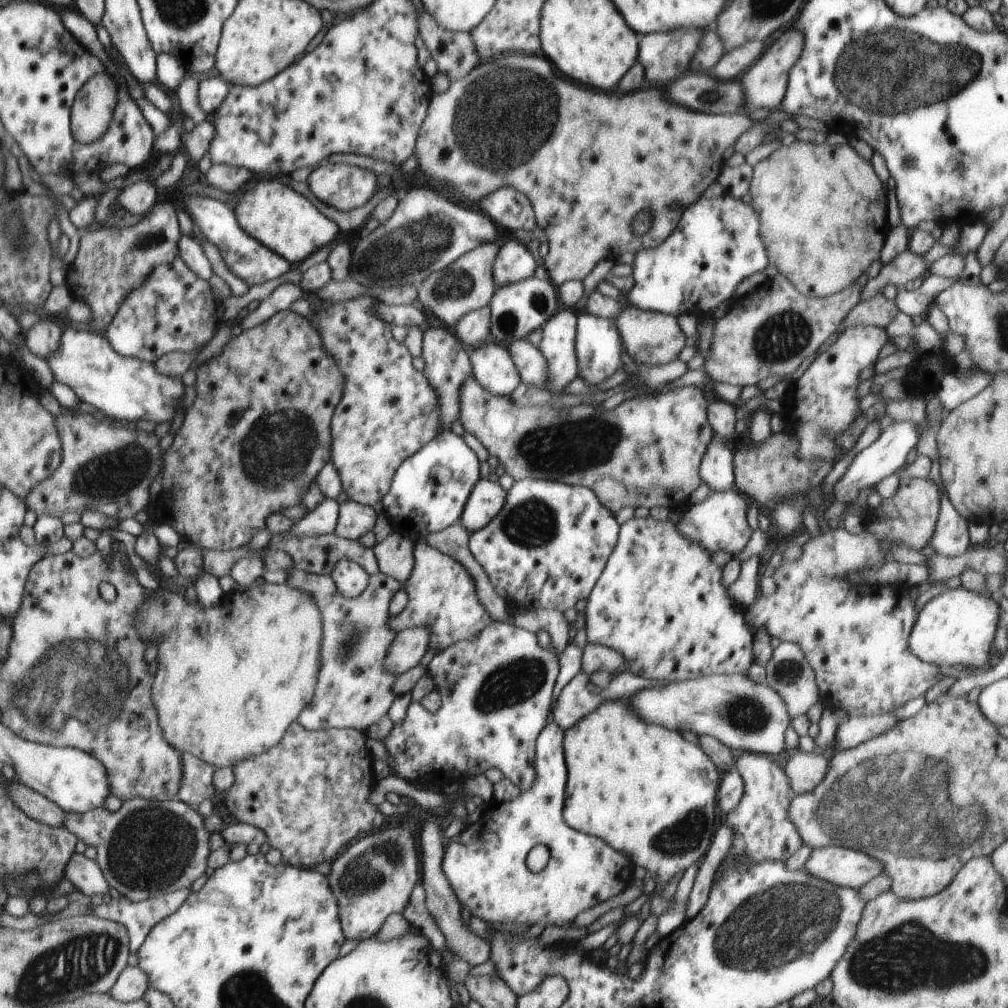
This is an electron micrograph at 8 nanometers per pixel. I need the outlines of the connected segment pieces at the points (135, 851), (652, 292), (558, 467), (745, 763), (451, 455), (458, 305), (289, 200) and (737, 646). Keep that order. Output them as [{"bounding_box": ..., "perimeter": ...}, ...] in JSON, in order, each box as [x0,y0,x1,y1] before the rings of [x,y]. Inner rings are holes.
[{"bounding_box":[64,798,211,902],"perimeter":[[[134,798],[124,801],[122,807],[115,812],[96,808],[86,814],[66,813],[64,827],[88,846],[96,848],[95,860],[108,885],[132,902],[142,902],[148,898],[191,888],[207,869],[211,833],[206,829],[205,820],[199,812],[178,799],[152,803]]]},{"bounding_box":[627,192,769,317],"perimeter":[[[727,192],[717,198],[702,197],[692,203],[681,215],[674,232],[657,247],[642,249],[633,260],[634,284],[627,293],[627,304],[641,310],[678,316],[683,313],[697,317],[708,315],[719,304],[733,296],[736,285],[756,273],[762,273],[769,264],[767,248],[759,235],[760,216],[752,205],[735,199]]]},{"bounding_box":[459,376,715,515],"perimeter":[[[473,376],[464,380],[461,386],[459,420],[464,430],[474,435],[485,445],[490,455],[504,464],[506,473],[514,481],[548,479],[568,485],[589,486],[600,504],[612,515],[624,507],[684,509],[689,504],[692,492],[702,484],[700,464],[715,433],[708,421],[709,402],[696,386],[674,388],[664,394],[638,394],[625,399],[613,410],[581,402],[572,404],[566,414],[556,406],[538,403],[522,406],[512,402],[510,397],[496,396],[484,390]]]},{"bounding_box":[712,752,802,882],"perimeter":[[[744,752],[736,760],[735,768],[744,782],[744,795],[735,810],[728,813],[726,826],[734,830],[734,840],[728,850],[728,856],[722,860],[720,868],[716,870],[712,882],[720,878],[722,872],[734,870],[736,864],[742,860],[752,862],[766,862],[766,860],[788,861],[802,846],[794,822],[788,818],[788,808],[794,793],[784,772],[776,762],[772,762],[764,754]]]},{"bounding_box":[381,431,481,541],"perimeter":[[[442,431],[416,454],[406,458],[394,472],[390,489],[381,501],[384,504],[384,516],[388,518],[393,533],[417,541],[459,523],[466,502],[481,479],[480,463],[474,450],[466,445],[462,437],[456,436],[452,431]]]},{"bounding_box":[416,241,501,330],"perimeter":[[[500,241],[484,242],[463,254],[445,269],[429,274],[422,284],[418,284],[419,295],[416,304],[432,312],[447,328],[452,327],[454,330],[456,324],[468,312],[489,306],[497,289],[493,279],[493,264],[501,248]]]},{"bounding_box":[233,180,339,267],"perimeter":[[[280,180],[260,181],[233,207],[240,228],[272,252],[284,257],[293,267],[336,238],[339,227],[310,200]]]},{"bounding_box":[581,517,755,682],"perimeter":[[[652,517],[630,518],[628,522],[620,526],[616,547],[606,564],[606,568],[604,568],[604,572],[602,572],[602,576],[588,596],[586,601],[586,629],[582,633],[581,639],[587,643],[603,645],[620,652],[622,657],[628,661],[630,672],[645,679],[668,682],[691,680],[712,674],[744,674],[746,676],[752,662],[755,661],[753,654],[754,632],[752,632],[752,628],[748,628],[746,608],[743,605],[738,605],[728,596],[728,588],[722,584],[722,574],[723,568],[712,561],[712,554],[708,550],[704,550],[700,544],[682,536],[673,522],[659,522]]]}]

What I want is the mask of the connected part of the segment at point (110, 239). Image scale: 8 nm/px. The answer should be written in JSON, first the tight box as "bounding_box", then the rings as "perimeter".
{"bounding_box":[66,201,182,332],"perimeter":[[[158,201],[145,212],[142,220],[137,224],[125,228],[105,228],[97,229],[90,233],[85,233],[79,242],[79,249],[70,266],[66,267],[67,285],[71,290],[74,299],[82,301],[92,312],[90,326],[98,332],[104,332],[114,320],[120,304],[124,304],[124,297],[134,288],[139,287],[147,276],[158,266],[164,263],[171,263],[175,256],[179,256],[179,238],[182,236],[180,226],[176,217],[176,207],[171,201]]]}

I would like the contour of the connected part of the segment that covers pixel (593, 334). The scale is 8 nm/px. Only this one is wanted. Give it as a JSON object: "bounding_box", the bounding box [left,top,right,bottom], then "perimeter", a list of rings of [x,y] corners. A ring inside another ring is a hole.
{"bounding_box":[575,312,624,384],"perimeter":[[[587,312],[577,314],[577,330],[575,334],[575,352],[578,362],[578,376],[590,384],[598,384],[608,376],[618,376],[622,369],[621,360],[624,340],[618,332],[617,323],[613,320],[601,318]]]}

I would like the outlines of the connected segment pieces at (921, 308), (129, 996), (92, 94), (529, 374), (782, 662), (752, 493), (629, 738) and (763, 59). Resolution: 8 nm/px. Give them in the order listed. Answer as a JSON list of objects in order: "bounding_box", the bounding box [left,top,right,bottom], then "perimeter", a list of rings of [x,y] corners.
[{"bounding_box":[895,274,952,318],"perimeter":[[[927,274],[918,290],[911,291],[910,288],[898,289],[895,299],[898,311],[912,318],[920,315],[925,317],[934,305],[936,296],[949,288],[951,284],[952,281],[949,278]]]},{"bounding_box":[109,966,148,1003],"perimeter":[[[129,966],[120,972],[118,979],[109,991],[112,998],[119,1002],[130,1003],[143,997],[148,990],[148,976],[139,966]]]},{"bounding_box":[69,73,116,144],"perimeter":[[[96,73],[76,93],[69,127],[77,143],[92,144],[108,130],[116,103],[116,83],[111,76]]]},{"bounding_box":[503,338,548,390],"perimeter":[[[526,338],[503,343],[510,352],[521,381],[532,384],[539,390],[545,390],[548,372],[546,372],[546,360],[544,360],[539,348],[530,344]]]},{"bounding_box":[766,643,821,719],"perimeter":[[[781,643],[773,650],[772,657],[766,666],[766,676],[766,683],[784,700],[784,706],[791,719],[806,715],[812,706],[821,701],[814,672],[798,644]]]},{"bounding_box":[733,433,830,506],"perimeter":[[[771,433],[766,440],[752,446],[745,446],[742,450],[737,450],[733,454],[733,470],[735,486],[744,495],[760,502],[764,506],[772,506],[774,502],[782,498],[790,498],[792,494],[798,492],[808,492],[814,488],[819,488],[822,480],[830,472],[827,462],[804,462],[796,458],[798,450],[798,440],[793,434]]]},{"bounding_box":[562,700,720,895],"perimeter":[[[606,700],[602,702],[592,714],[588,714],[582,718],[578,724],[565,731],[565,738],[563,742],[564,755],[567,767],[567,786],[566,798],[564,802],[562,816],[564,822],[570,828],[576,831],[592,835],[594,837],[604,840],[610,848],[626,855],[628,858],[634,859],[635,867],[645,868],[648,874],[654,873],[659,877],[657,882],[656,895],[660,895],[663,889],[667,886],[669,881],[682,870],[687,870],[696,862],[699,862],[702,856],[705,856],[710,849],[714,834],[717,830],[715,824],[716,818],[716,804],[718,788],[720,785],[720,778],[718,777],[717,767],[712,763],[712,760],[699,748],[698,745],[688,742],[681,735],[681,732],[676,730],[668,730],[656,724],[646,724],[644,720],[640,720],[636,716],[636,712],[630,710],[627,700]]]},{"bounding_box":[740,27,805,116],"perimeter":[[[796,27],[787,29],[750,67],[748,72],[740,76],[745,88],[745,112],[746,116],[754,110],[772,110],[778,108],[784,98],[787,89],[790,69],[796,64],[802,48],[804,48],[805,36]]]}]

